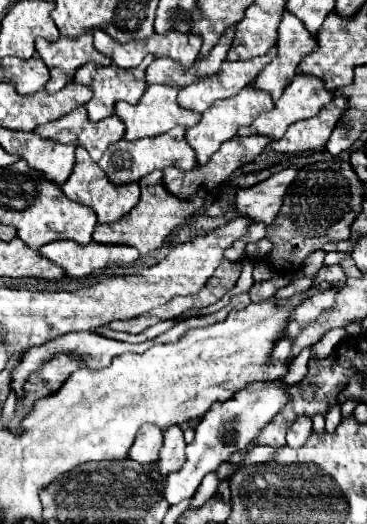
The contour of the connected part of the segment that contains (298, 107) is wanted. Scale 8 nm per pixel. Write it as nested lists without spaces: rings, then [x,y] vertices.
[[[297,74],[295,80],[291,80],[291,84],[285,88],[283,96],[275,102],[275,108],[263,116],[259,116],[251,126],[243,128],[239,132],[239,136],[251,136],[251,134],[261,134],[261,136],[271,136],[273,140],[279,140],[287,126],[297,122],[297,120],[305,120],[305,118],[313,118],[321,112],[321,108],[325,108],[329,102],[333,100],[333,92],[327,92],[323,88],[323,82],[319,82],[315,76],[303,76]]]

